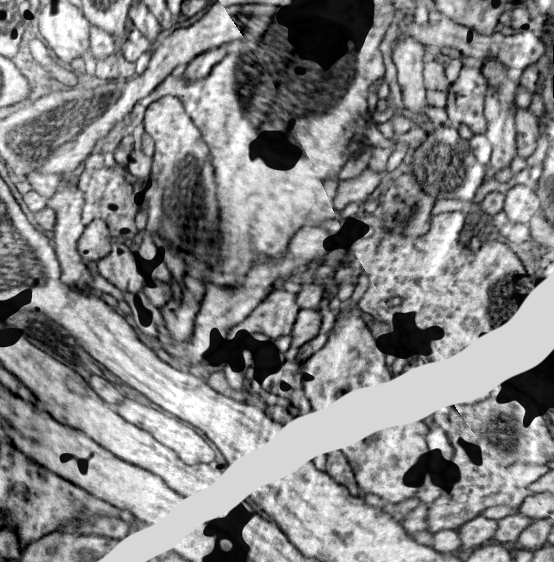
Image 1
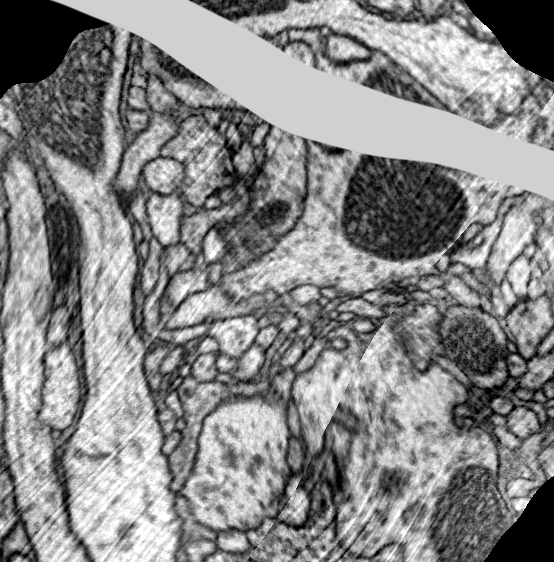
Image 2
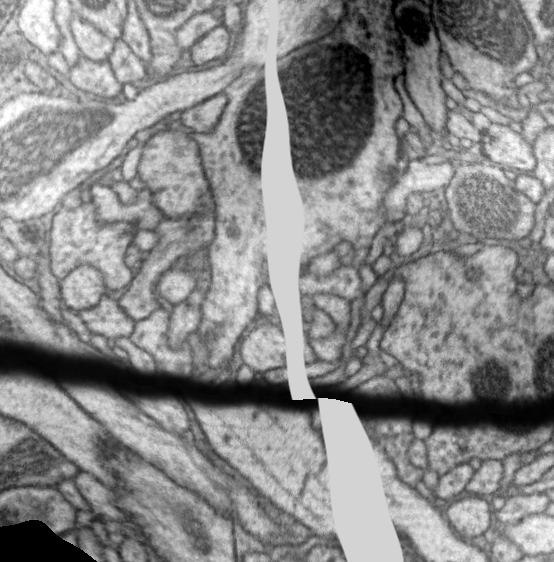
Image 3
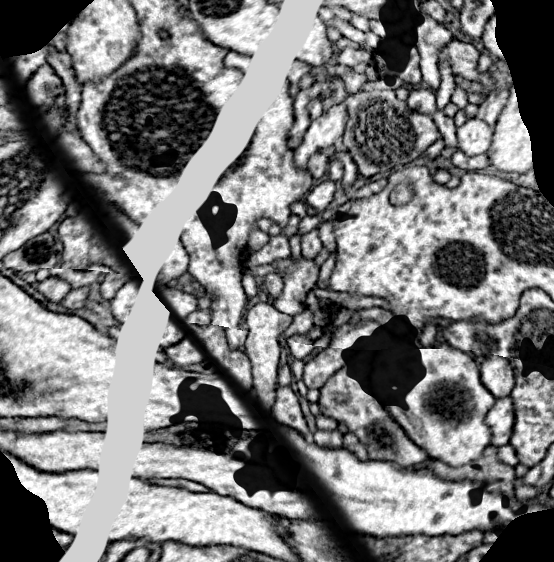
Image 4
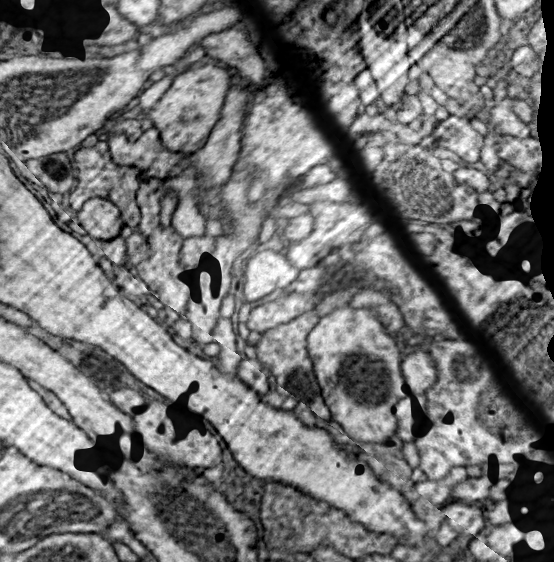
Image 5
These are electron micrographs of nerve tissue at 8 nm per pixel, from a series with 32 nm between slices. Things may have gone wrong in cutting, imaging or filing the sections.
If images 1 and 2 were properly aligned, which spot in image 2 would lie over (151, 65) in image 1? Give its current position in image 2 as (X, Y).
(314, 5)

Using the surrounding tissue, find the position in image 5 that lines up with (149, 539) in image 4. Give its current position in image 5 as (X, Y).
(3, 436)

